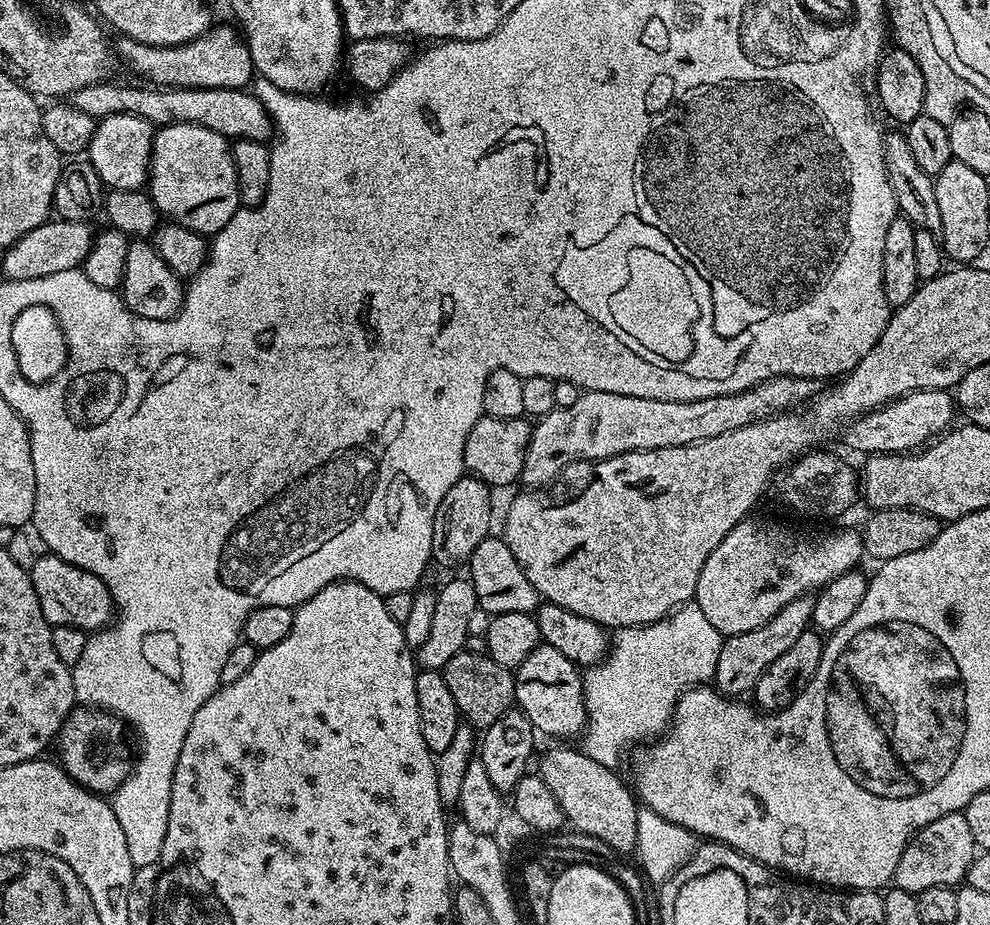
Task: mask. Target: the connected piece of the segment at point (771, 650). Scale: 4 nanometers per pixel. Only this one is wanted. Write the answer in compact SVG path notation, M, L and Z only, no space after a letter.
M800 597L788 603L770 622L754 630L727 637L723 641L716 671L712 675L718 692L729 698L740 698L746 692L751 693L758 678L769 668L771 662L780 658L786 650L790 650L796 641L803 639L811 623L812 605L811 597Z

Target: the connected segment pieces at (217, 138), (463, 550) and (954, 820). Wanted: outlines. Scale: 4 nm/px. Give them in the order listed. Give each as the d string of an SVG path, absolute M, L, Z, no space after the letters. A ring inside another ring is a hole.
M200 122L194 124L166 124L163 125L163 127L161 127L159 131L155 133L152 138L151 167L146 177L146 183L148 183L148 185L146 185L146 188L151 195L153 202L156 203L157 213L159 213L161 217L169 216L167 219L171 221L173 225L186 227L190 231L194 231L196 233L215 234L220 232L223 227L227 226L227 224L232 219L232 215L234 215L235 212L237 212L241 207L241 202L238 198L240 187L236 181L236 167L232 161L232 150L229 141L225 139L225 137L221 136L215 127L203 128L204 126L205 125Z
M471 474L459 477L438 506L433 520L433 546L431 559L437 564L463 565L474 554L478 542L490 535L488 523L492 520L492 496L487 484Z
M954 810L950 814L942 814L942 818L934 818L926 827L915 833L905 847L898 860L894 884L899 891L919 894L930 886L949 887L950 880L942 876L942 872L967 873L974 855L974 845L970 834L970 825L966 823L963 811ZM920 875L920 880L916 876Z

